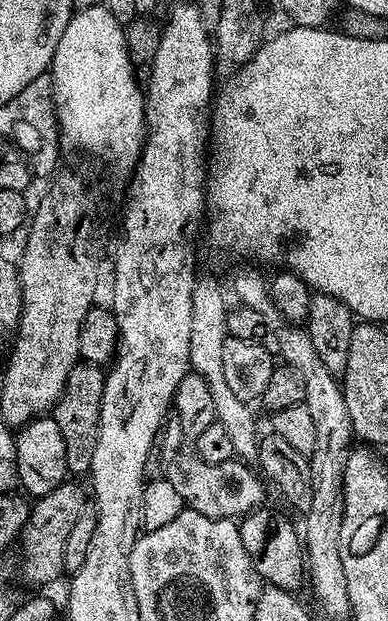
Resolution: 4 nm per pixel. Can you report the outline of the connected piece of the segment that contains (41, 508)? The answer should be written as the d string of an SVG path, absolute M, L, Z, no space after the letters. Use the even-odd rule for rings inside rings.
M75 479L63 481L49 495L38 498L31 505L31 516L25 526L23 541L23 577L31 585L47 585L65 573L65 543L69 539L69 531L77 524L77 519L88 512L89 493L78 485Z

